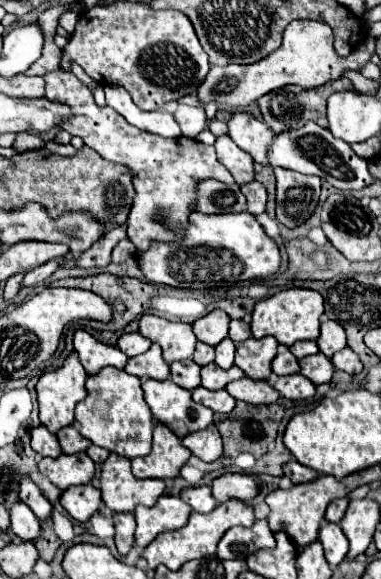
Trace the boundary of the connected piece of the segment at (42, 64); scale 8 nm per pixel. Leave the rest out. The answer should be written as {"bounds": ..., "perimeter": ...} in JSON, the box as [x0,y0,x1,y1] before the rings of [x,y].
{"bounds":[25,27,61,75],"perimeter":[[[47,27],[47,29],[45,29],[45,47],[43,47],[43,55],[41,55],[41,59],[37,59],[37,61],[25,71],[27,75],[43,75],[43,73],[47,73],[47,71],[59,69],[61,53],[59,53],[59,47],[53,43],[55,31],[57,31],[57,27]]]}

